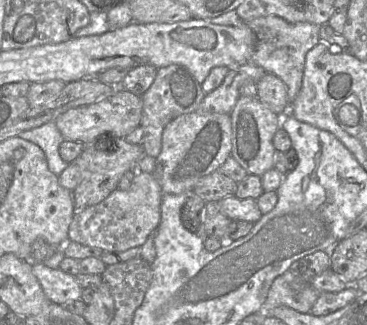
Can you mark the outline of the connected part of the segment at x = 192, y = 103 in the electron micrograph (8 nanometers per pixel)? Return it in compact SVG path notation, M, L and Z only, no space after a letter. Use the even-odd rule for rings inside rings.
M171 64L157 68L155 80L141 96L143 102L140 127L143 130L141 146L150 157L156 158L162 148L162 133L165 126L176 117L198 111L204 98L201 84L185 67Z

